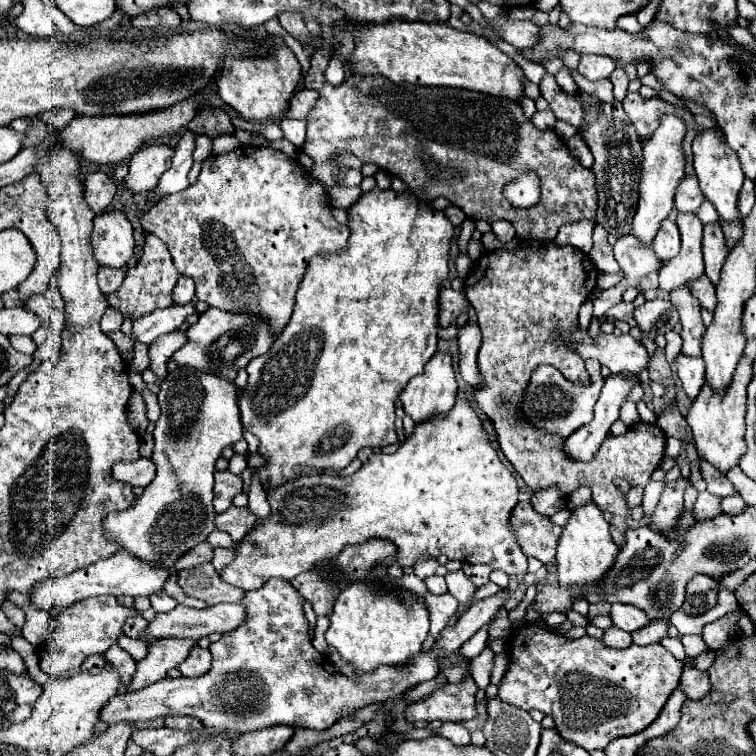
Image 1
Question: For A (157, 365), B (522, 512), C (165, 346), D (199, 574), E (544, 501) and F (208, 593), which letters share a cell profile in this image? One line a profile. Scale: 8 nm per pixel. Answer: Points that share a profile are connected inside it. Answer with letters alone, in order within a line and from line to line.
A C
B
D F
E

